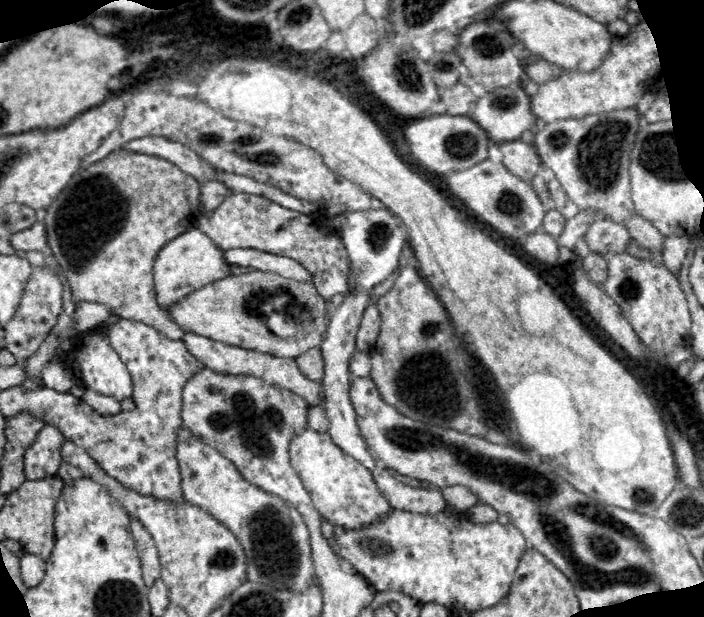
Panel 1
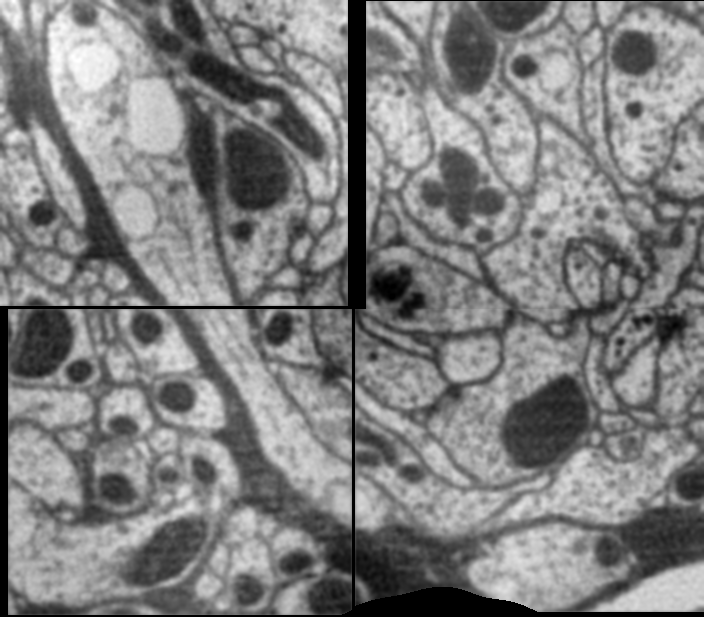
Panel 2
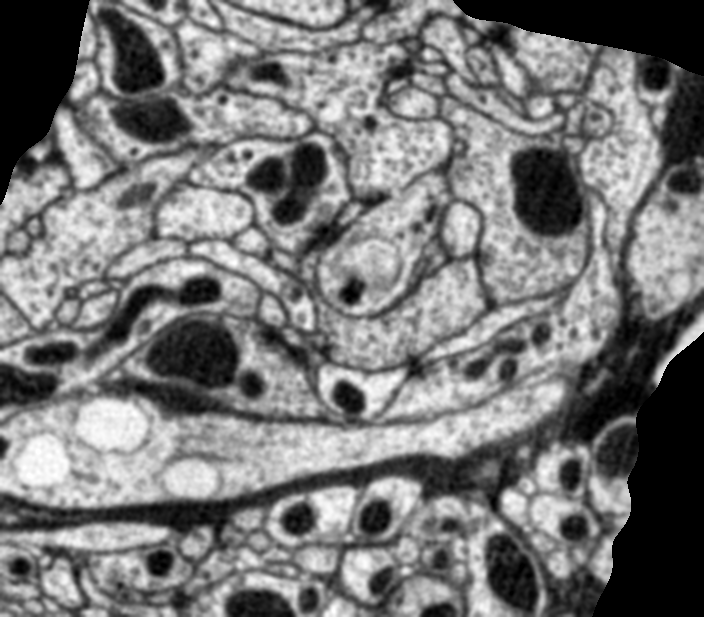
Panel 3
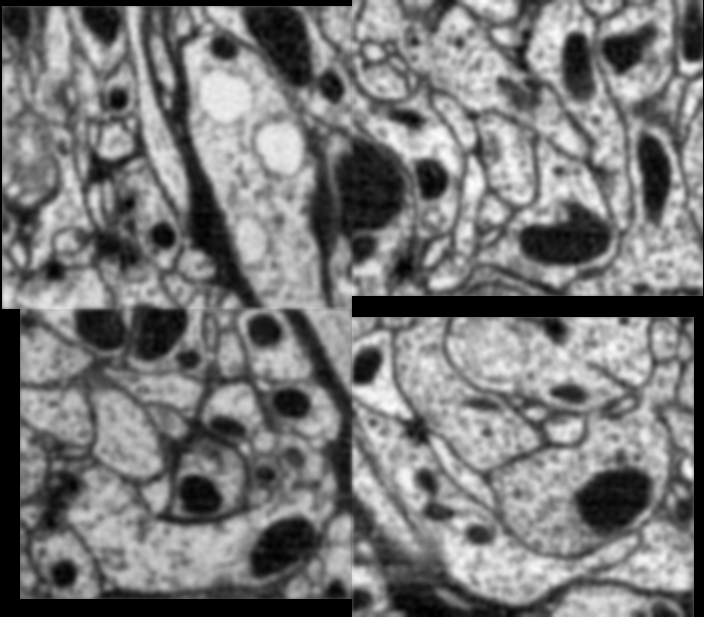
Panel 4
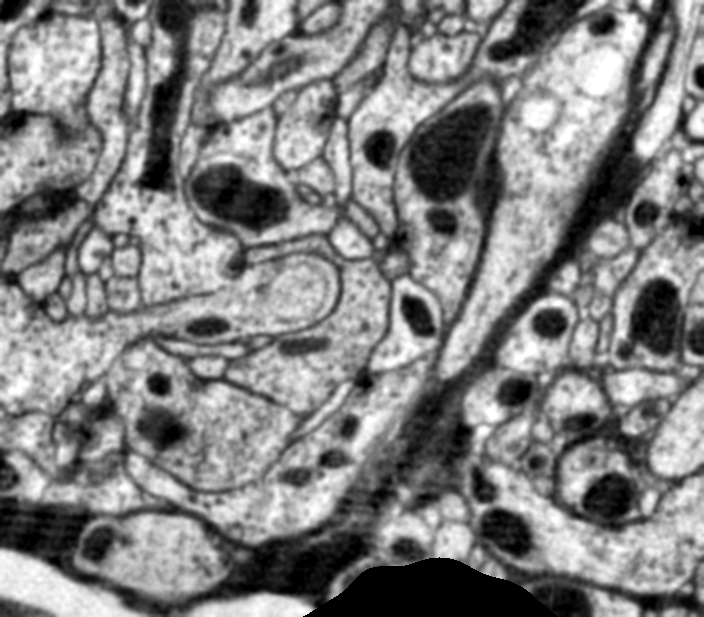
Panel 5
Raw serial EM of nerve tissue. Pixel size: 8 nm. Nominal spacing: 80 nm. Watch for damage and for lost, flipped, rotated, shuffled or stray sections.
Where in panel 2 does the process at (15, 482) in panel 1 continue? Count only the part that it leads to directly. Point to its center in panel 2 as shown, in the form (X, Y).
(670, 261)

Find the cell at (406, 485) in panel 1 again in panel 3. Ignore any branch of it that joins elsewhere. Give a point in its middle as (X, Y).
(142, 254)

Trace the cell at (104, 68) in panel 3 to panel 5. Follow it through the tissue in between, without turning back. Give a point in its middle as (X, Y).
(179, 257)

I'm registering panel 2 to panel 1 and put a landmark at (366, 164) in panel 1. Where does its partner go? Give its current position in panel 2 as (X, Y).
(268, 403)

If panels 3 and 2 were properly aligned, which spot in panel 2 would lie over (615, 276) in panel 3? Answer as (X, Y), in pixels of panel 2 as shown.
(494, 523)

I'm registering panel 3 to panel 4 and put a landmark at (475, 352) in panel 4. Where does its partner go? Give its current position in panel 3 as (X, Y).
(368, 284)

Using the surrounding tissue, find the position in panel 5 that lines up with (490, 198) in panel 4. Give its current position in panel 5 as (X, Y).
(323, 161)

